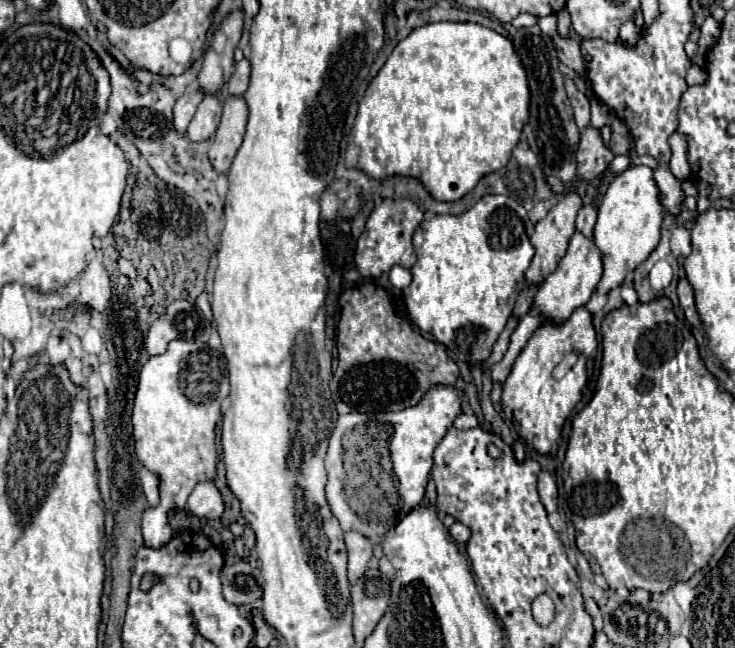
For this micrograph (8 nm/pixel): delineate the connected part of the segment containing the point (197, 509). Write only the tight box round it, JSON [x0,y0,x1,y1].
[190,481,224,519]

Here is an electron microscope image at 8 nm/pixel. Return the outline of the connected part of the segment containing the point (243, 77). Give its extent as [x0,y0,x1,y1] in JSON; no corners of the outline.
[226,59,250,97]

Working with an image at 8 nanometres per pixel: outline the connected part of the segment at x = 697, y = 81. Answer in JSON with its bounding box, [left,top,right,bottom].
[686,65,708,87]

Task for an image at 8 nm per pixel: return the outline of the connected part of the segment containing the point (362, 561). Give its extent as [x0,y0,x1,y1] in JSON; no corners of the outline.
[344,531,372,583]

